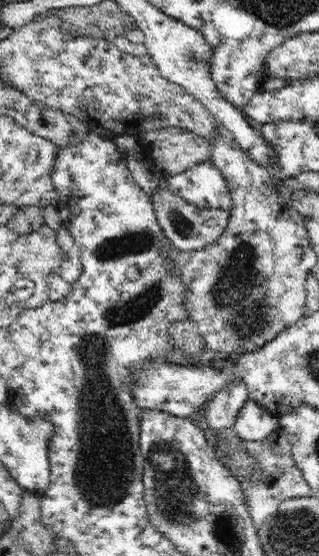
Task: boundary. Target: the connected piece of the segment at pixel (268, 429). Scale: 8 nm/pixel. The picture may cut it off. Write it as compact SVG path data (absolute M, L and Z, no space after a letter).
M250 398L236 415L234 425L235 435L243 441L260 441L269 437L278 427L279 418Z

